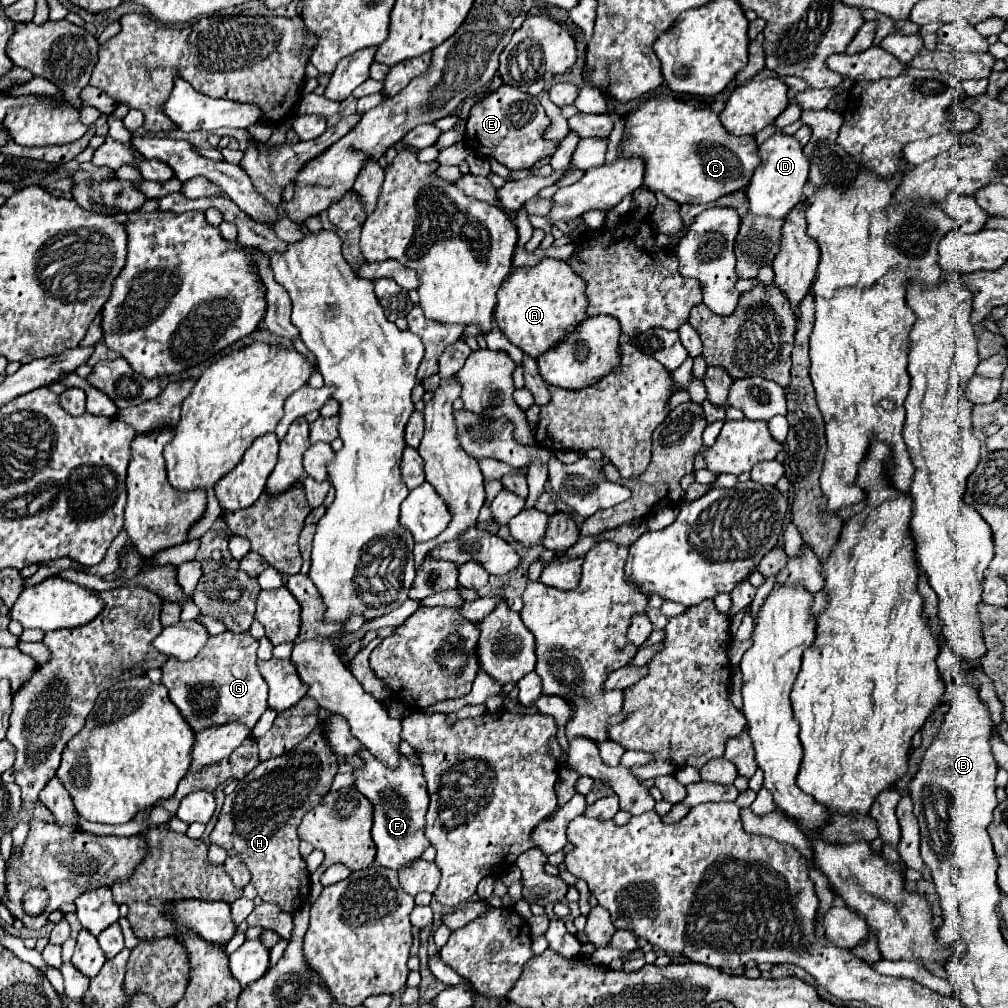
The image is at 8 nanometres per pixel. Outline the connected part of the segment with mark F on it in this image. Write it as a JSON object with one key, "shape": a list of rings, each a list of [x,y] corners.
{"shape":[[[366,749],[360,751],[358,755],[364,759],[364,767],[354,769],[356,787],[374,805],[374,827],[372,827],[372,839],[376,843],[374,863],[400,871],[412,865],[414,861],[418,861],[424,849],[430,847],[430,841],[424,835],[428,793],[426,793],[420,763],[412,765],[410,759],[402,757],[398,769],[388,769],[386,765],[382,765],[382,761],[378,761]]]}

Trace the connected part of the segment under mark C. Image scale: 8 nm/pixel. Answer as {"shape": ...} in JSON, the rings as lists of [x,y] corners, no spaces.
{"shape":[[[650,99],[632,111],[626,119],[626,137],[620,141],[618,153],[644,157],[644,185],[654,193],[662,191],[680,205],[712,203],[728,193],[746,189],[760,163],[754,137],[728,135],[714,111],[696,109],[678,99]]]}

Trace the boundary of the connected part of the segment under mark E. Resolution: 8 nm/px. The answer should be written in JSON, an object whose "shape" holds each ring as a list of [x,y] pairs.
{"shape":[[[504,85],[480,103],[476,103],[476,107],[472,107],[470,119],[466,123],[466,143],[480,155],[494,157],[510,171],[528,169],[534,163],[552,157],[558,149],[556,143],[544,139],[544,133],[550,123],[550,117],[546,115],[544,107],[536,97],[528,95],[526,91],[520,91],[518,87]]]}

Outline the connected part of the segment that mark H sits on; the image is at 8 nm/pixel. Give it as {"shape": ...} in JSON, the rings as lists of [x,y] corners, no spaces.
{"shape":[[[318,727],[298,747],[260,763],[240,779],[234,793],[226,797],[218,823],[210,833],[212,843],[244,859],[252,873],[252,885],[258,889],[262,901],[276,903],[288,913],[300,909],[310,891],[308,869],[298,851],[298,825],[330,791],[336,773],[338,757],[324,739],[324,729]]]}

